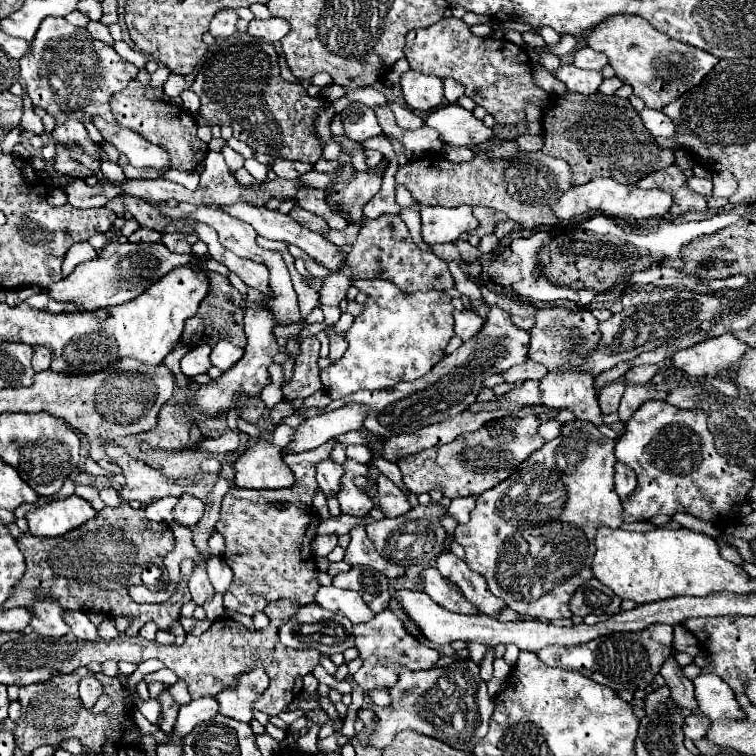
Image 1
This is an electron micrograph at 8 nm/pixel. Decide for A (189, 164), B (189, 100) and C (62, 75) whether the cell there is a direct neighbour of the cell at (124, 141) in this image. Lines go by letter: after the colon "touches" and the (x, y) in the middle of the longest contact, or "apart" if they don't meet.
A: touches (146, 140)
B: apart
C: touches (103, 117)

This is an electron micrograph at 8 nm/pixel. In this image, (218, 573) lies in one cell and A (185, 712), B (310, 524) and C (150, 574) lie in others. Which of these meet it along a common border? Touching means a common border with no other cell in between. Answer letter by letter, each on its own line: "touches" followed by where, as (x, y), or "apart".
A: apart
B: touches (232, 574)
C: apart

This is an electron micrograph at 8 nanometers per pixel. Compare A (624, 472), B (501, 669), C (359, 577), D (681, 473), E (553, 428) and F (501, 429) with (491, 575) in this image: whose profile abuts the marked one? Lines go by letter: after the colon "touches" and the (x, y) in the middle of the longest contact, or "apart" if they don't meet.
A: touches (614, 483)
B: apart
C: apart
D: touches (622, 511)
E: touches (556, 436)
F: touches (513, 472)

